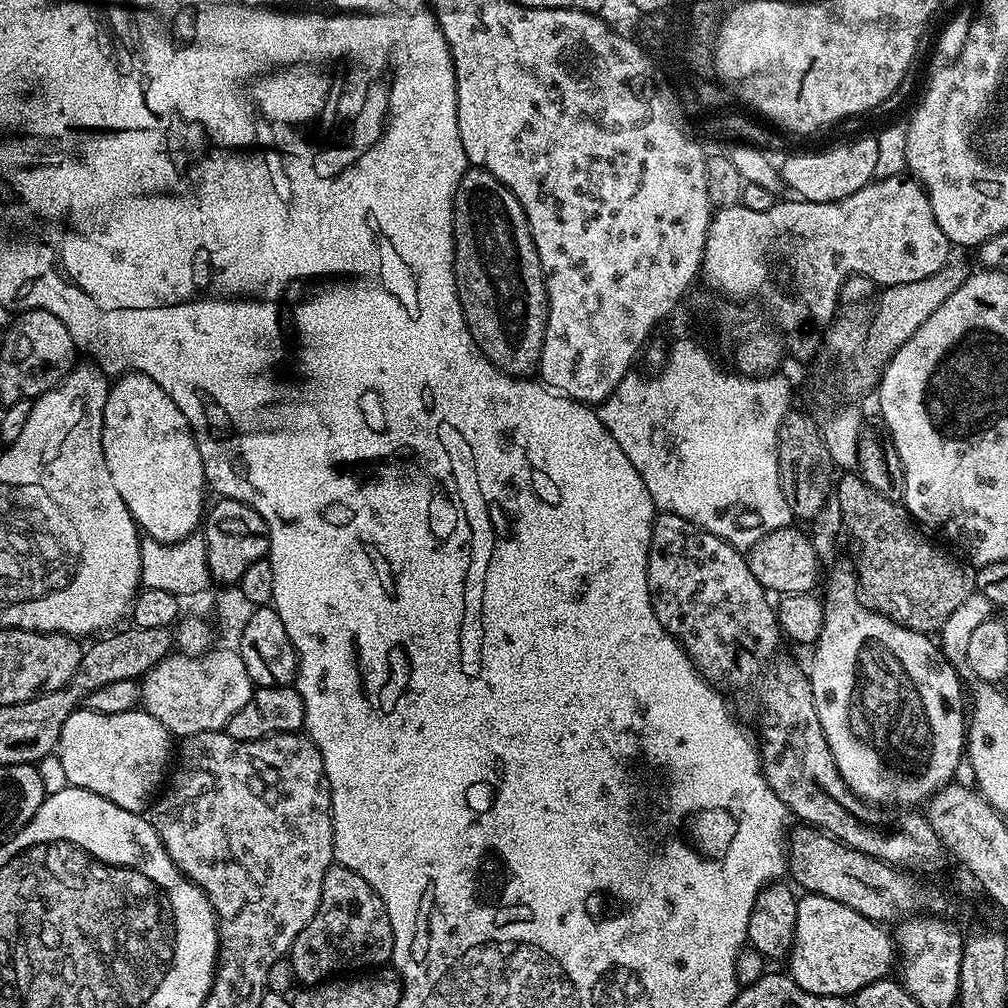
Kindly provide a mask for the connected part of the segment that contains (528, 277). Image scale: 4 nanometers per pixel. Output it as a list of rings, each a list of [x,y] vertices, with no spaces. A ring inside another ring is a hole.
[[[469,167],[452,203],[452,237],[454,238],[454,270],[456,293],[466,318],[466,326],[480,347],[480,353],[507,376],[528,378],[539,369],[542,342],[548,321],[548,287],[544,281],[542,262],[530,234],[530,226],[518,198],[494,174],[485,168]]]

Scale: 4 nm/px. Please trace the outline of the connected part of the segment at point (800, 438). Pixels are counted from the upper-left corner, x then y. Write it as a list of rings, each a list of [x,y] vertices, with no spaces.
[[[789,410],[782,418],[778,430],[778,486],[782,486],[782,498],[790,506],[793,517],[800,522],[811,522],[825,511],[834,492],[834,465],[830,450],[826,450],[821,425],[804,412]]]

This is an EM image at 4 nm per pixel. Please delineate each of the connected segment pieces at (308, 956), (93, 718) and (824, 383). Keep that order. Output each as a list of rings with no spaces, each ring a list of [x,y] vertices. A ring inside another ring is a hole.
[[[333,863],[322,878],[322,894],[314,918],[306,922],[302,934],[292,943],[290,959],[297,981],[304,986],[315,986],[337,974],[379,970],[391,961],[393,950],[390,914],[386,914],[382,898],[378,898],[366,878]]]
[[[86,706],[77,708],[66,718],[58,745],[58,755],[71,787],[90,790],[114,802],[114,806],[122,806],[122,810],[141,814],[149,811],[154,797],[161,791],[173,752],[172,733],[149,712],[102,714]]]
[[[952,258],[942,266],[942,270],[930,274],[930,278],[918,278],[918,282],[887,285],[881,291],[884,293],[880,297],[878,297],[879,295],[875,297],[875,300],[877,299],[876,305],[872,308],[872,317],[869,320],[868,312],[864,306],[848,306],[845,312],[843,309],[829,323],[823,333],[822,343],[814,357],[814,363],[811,365],[811,367],[813,366],[813,386],[826,399],[832,399],[835,393],[844,399],[841,400],[844,402],[854,402],[856,401],[854,399],[866,393],[870,388],[875,389],[880,374],[884,371],[884,365],[912,337],[914,330],[918,330],[918,326],[922,326],[922,322],[926,322],[926,318],[930,318],[930,314],[934,314],[934,310],[938,310],[938,306],[942,306],[942,302],[946,302],[946,298],[950,298],[950,294],[954,294],[954,290],[958,290],[958,286],[962,286],[962,282],[966,282],[968,275],[970,275],[970,267],[968,268],[967,262]]]

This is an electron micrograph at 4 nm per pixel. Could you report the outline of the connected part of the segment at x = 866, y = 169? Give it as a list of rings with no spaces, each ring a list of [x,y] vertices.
[[[864,136],[861,140],[852,140],[849,144],[840,144],[837,148],[828,148],[825,152],[804,152],[801,156],[788,156],[779,165],[780,174],[789,189],[793,188],[795,195],[802,200],[829,204],[835,200],[854,194],[854,190],[862,190],[862,186],[872,183],[878,157],[878,142],[876,136]]]

